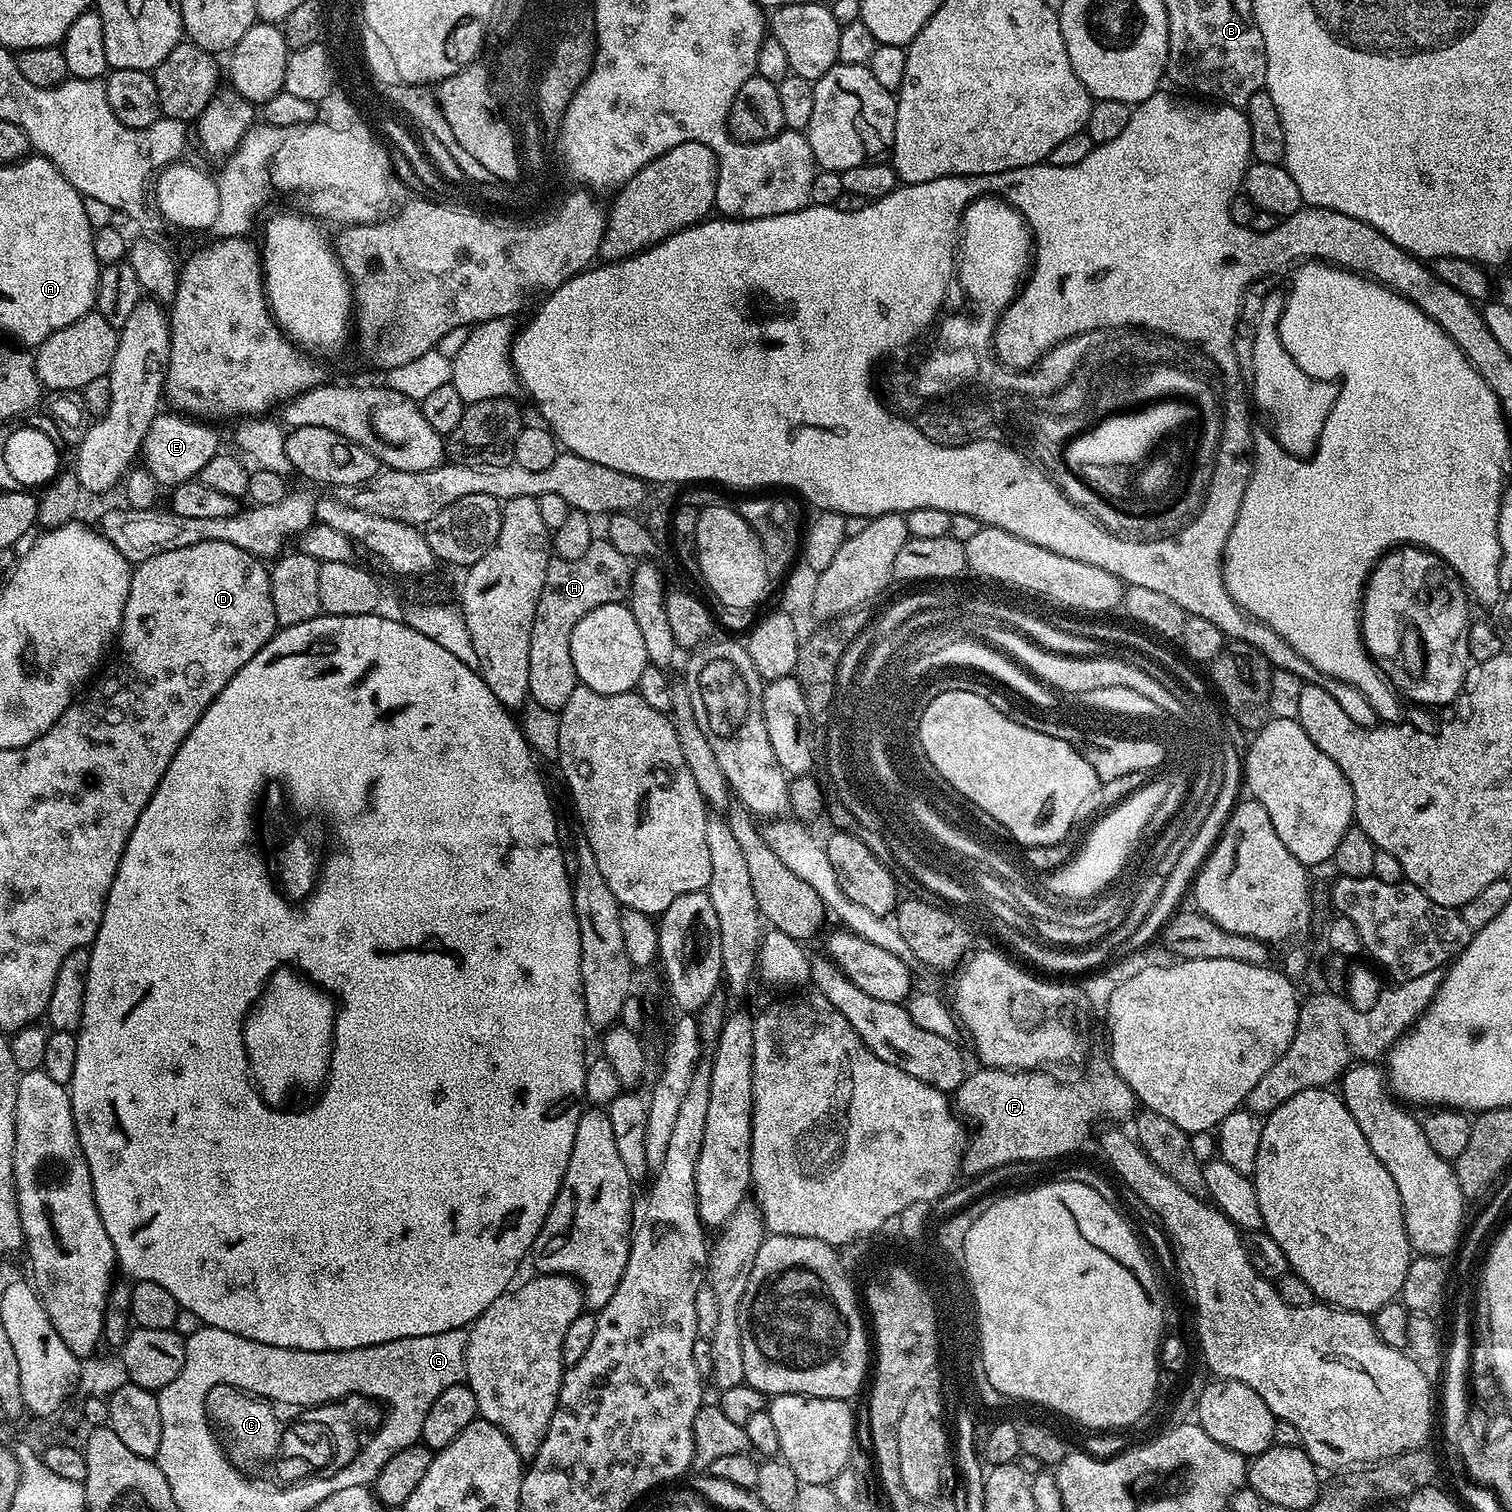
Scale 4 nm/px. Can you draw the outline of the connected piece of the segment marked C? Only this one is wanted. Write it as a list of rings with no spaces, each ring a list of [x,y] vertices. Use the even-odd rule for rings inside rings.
[[[219,1384],[207,1392],[205,1411],[213,1425],[220,1426],[219,1431],[222,1434],[224,1432],[228,1438],[225,1438],[224,1449],[235,1467],[247,1468],[250,1464],[270,1457],[277,1450],[280,1442],[280,1424],[274,1412],[275,1407],[263,1397],[255,1397],[229,1384]]]

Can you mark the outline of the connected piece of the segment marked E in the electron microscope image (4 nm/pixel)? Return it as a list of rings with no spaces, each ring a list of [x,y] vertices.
[[[164,410],[156,415],[146,434],[142,464],[151,470],[160,485],[175,486],[197,479],[202,466],[206,466],[206,462],[210,462],[210,458],[214,458],[220,451],[220,436],[208,422],[176,410]]]

